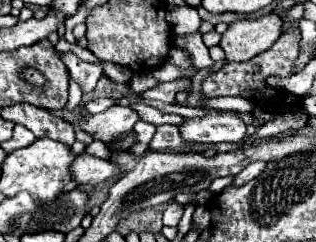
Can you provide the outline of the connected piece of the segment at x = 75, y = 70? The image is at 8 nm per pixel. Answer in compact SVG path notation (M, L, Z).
M63 54L63 60L65 60L65 66L69 68L71 80L75 80L79 84L83 94L91 94L95 90L95 86L97 86L99 76L103 74L101 66L99 64L83 62L83 60L79 60L73 54Z

